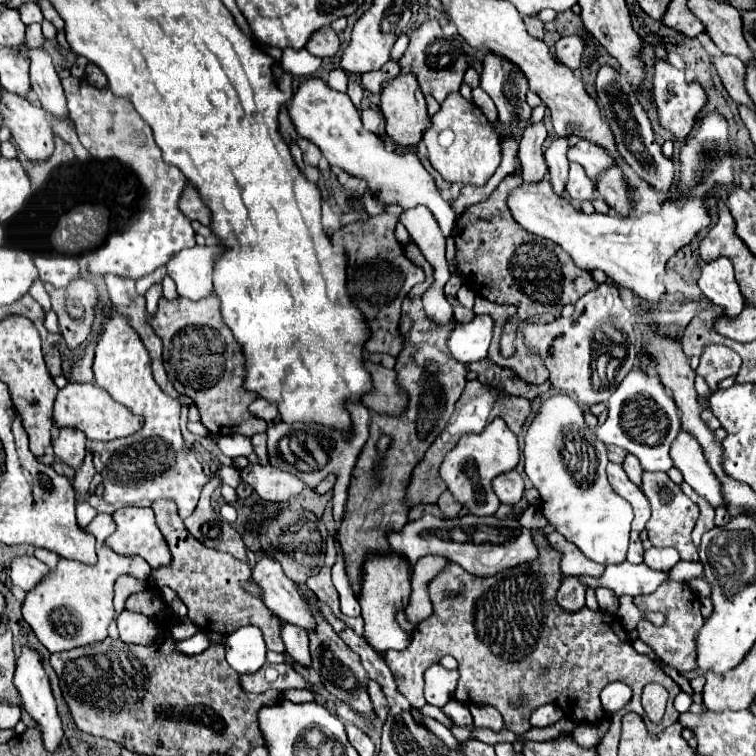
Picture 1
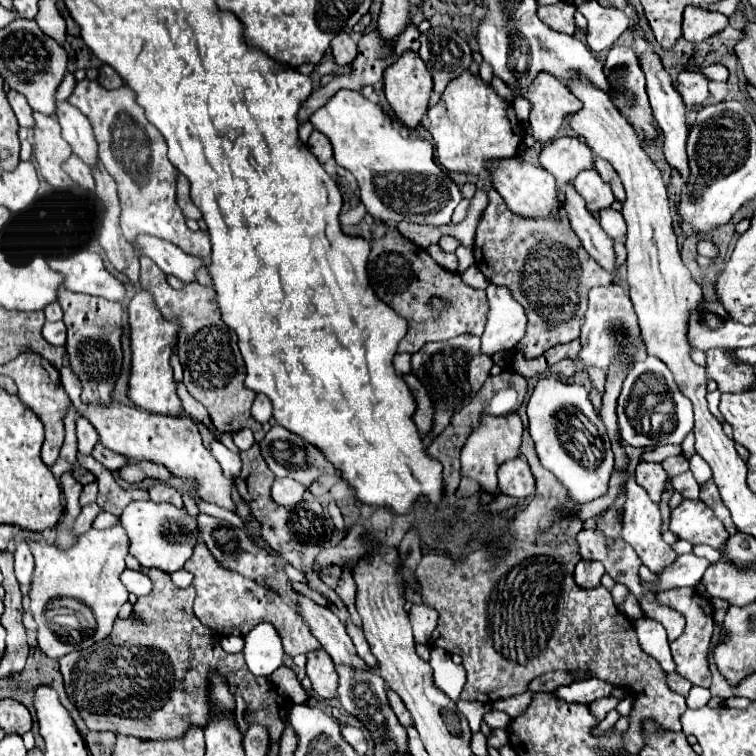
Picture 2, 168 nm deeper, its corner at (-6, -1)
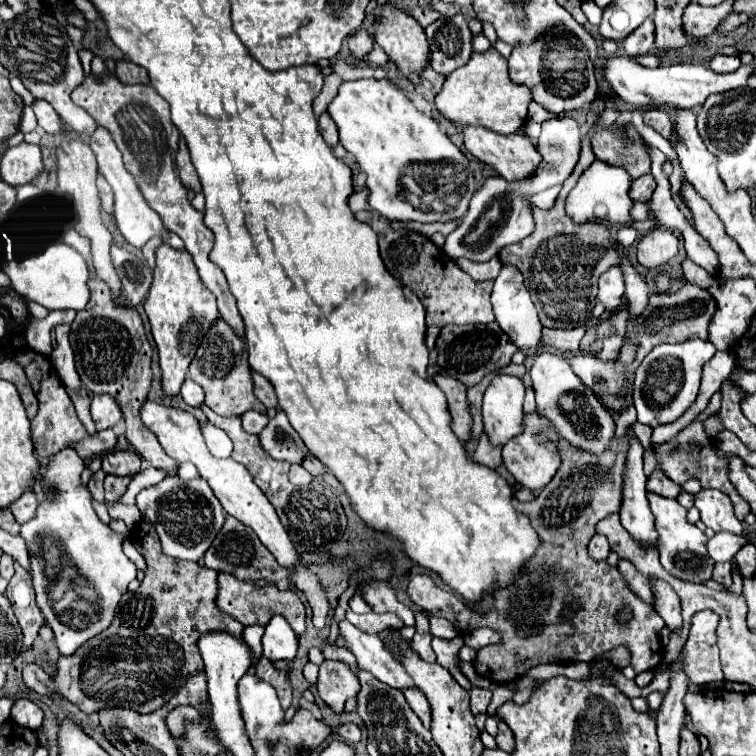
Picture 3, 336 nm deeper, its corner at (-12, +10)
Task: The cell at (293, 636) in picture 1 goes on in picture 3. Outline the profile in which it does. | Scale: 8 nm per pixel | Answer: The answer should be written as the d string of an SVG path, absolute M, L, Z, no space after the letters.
M324 661L320 665L320 675L318 675L318 695L322 701L334 711L334 713L344 713L344 703L348 697L356 697L360 691L358 677L350 671L348 665L340 661Z

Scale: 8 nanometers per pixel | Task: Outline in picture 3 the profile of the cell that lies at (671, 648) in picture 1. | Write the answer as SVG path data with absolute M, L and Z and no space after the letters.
M698 611L690 621L690 635L684 647L684 671L694 685L724 681L716 645L716 627L720 617L714 611Z

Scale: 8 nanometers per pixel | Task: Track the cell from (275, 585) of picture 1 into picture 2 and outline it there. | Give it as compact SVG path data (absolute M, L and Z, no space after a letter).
M298 592L298 608L302 620L308 624L312 636L330 654L334 664L350 664L354 668L364 668L364 660L356 654L350 636L342 622L324 606L318 606L312 598Z

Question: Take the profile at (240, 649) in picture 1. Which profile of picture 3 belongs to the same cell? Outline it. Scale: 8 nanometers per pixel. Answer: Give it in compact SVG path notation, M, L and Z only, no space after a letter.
M274 615L262 637L264 657L270 661L292 661L298 651L298 637L282 615Z

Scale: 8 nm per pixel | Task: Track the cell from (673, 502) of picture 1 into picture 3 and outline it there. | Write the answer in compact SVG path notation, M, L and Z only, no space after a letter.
M702 489L696 495L696 503L700 509L700 519L706 523L706 527L714 531L732 531L742 533L742 523L734 515L734 507L728 495L724 495L718 489Z

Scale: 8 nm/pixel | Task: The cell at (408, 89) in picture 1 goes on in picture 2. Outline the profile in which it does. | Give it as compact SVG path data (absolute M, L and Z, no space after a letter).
M406 52L402 58L398 58L396 64L392 64L386 72L384 72L384 94L386 100L394 112L394 116L404 122L406 128L416 128L422 120L422 116L428 110L428 98L432 92L432 76L426 68L426 64L420 60L418 54L414 52Z

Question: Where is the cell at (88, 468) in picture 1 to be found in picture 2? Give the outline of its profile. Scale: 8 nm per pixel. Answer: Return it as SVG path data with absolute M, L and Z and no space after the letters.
M92 482L92 484L84 486L84 488L82 488L82 494L80 494L80 504L82 504L82 506L86 506L86 504L92 504L92 502L96 500L96 492L98 492L98 486L96 486L96 482Z

